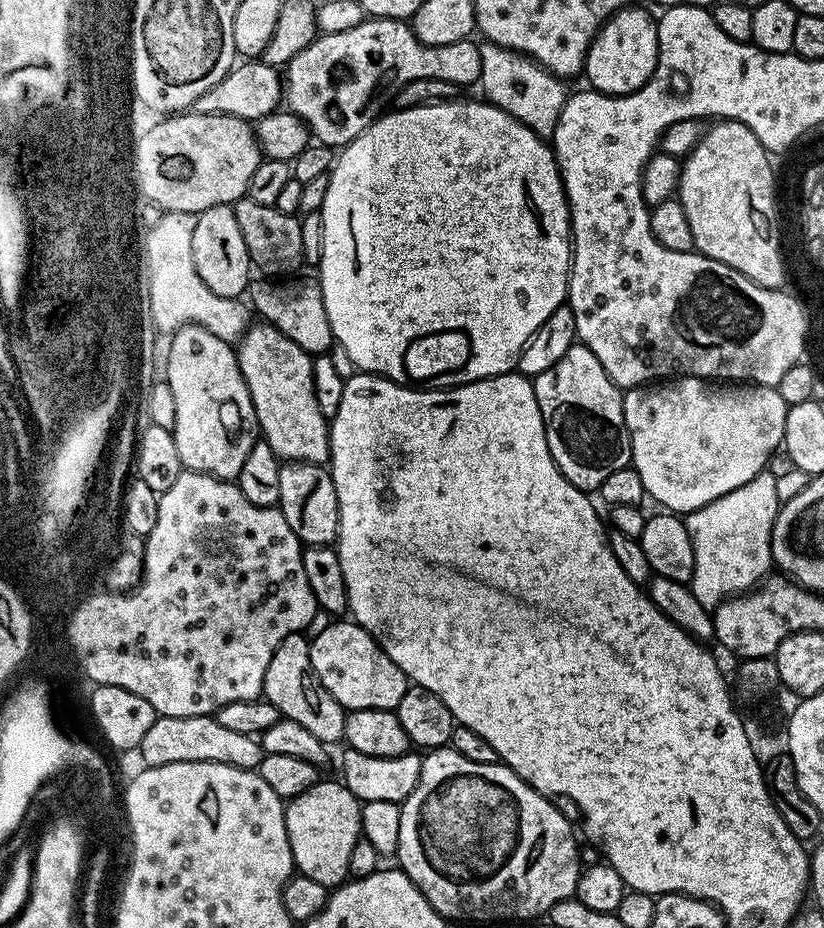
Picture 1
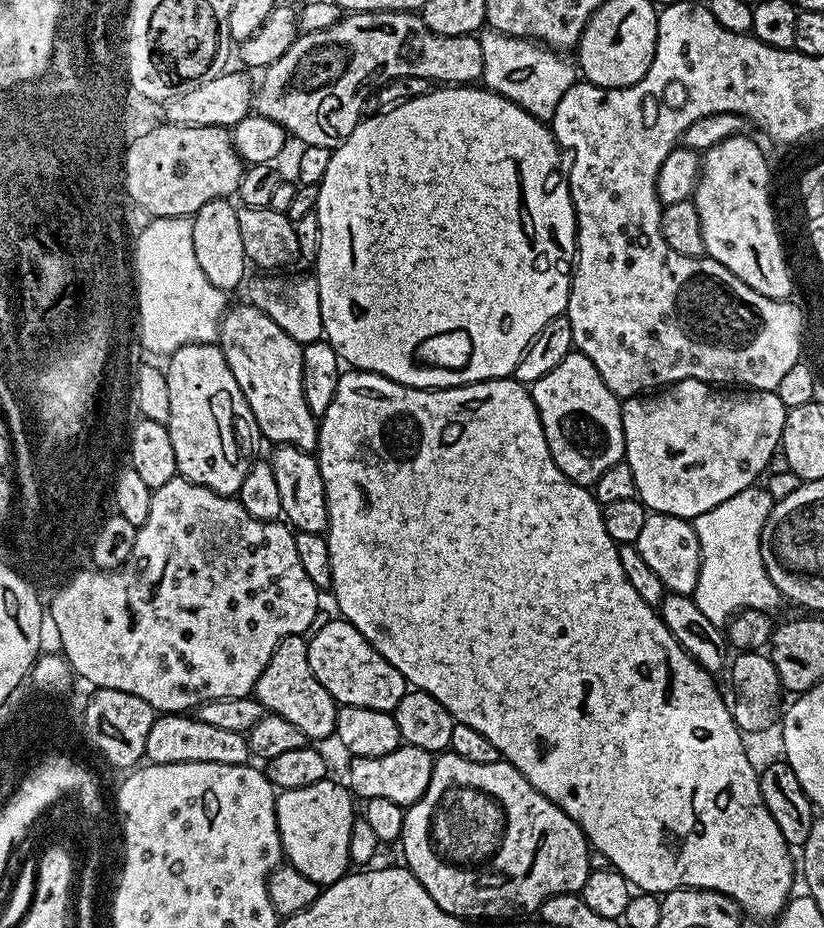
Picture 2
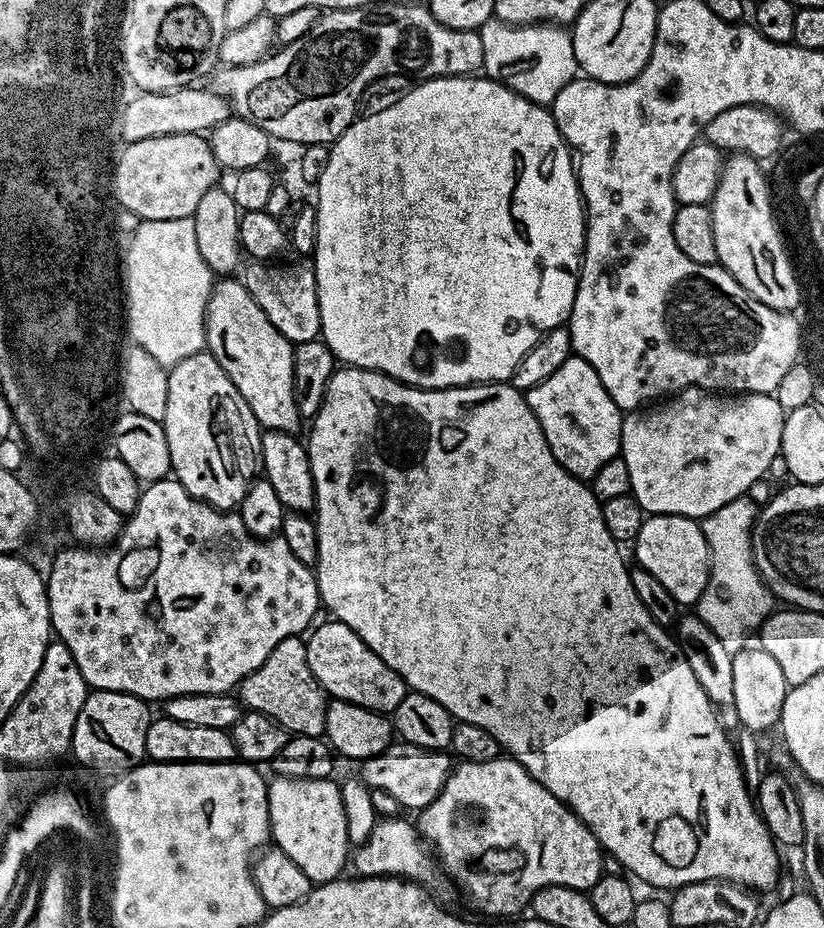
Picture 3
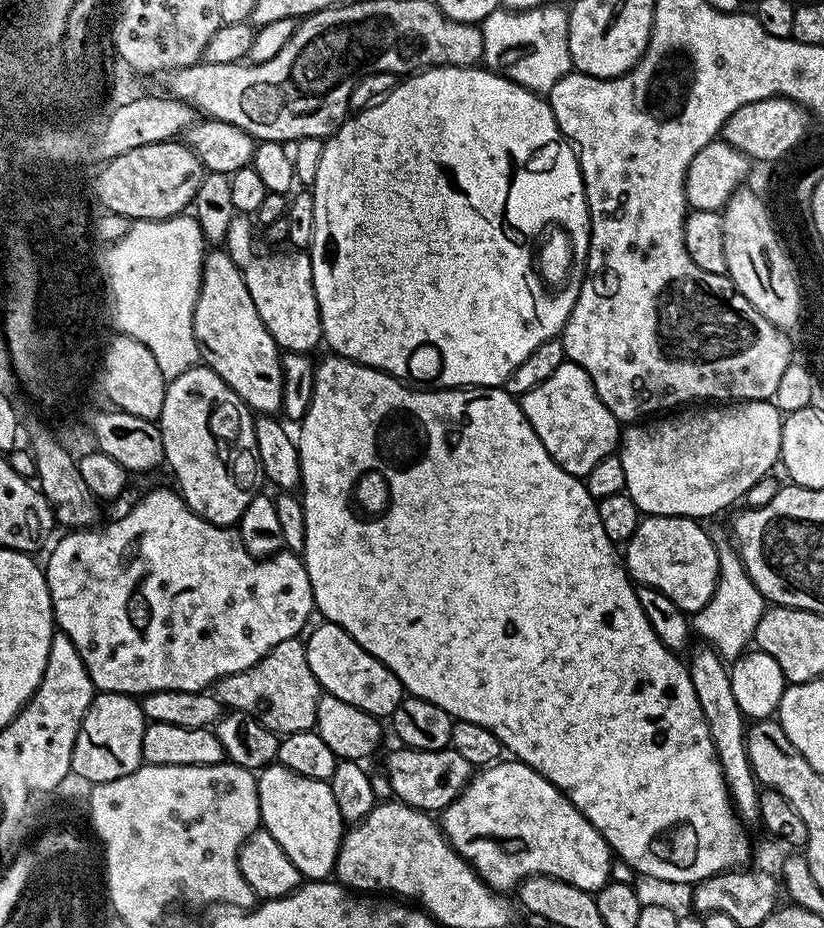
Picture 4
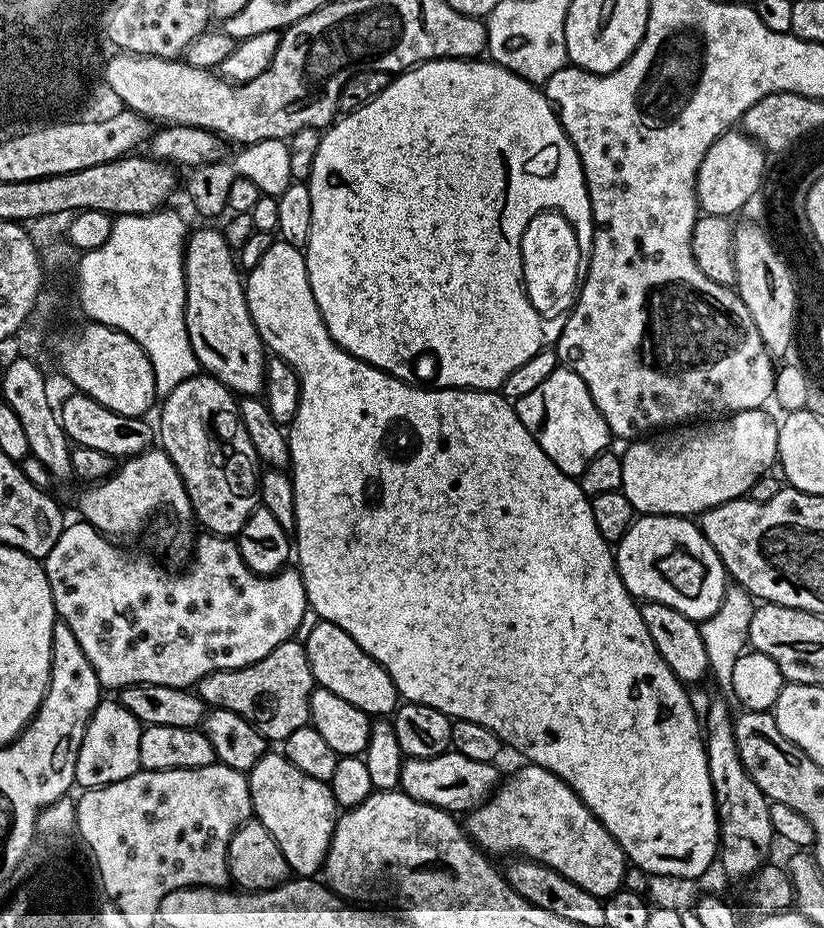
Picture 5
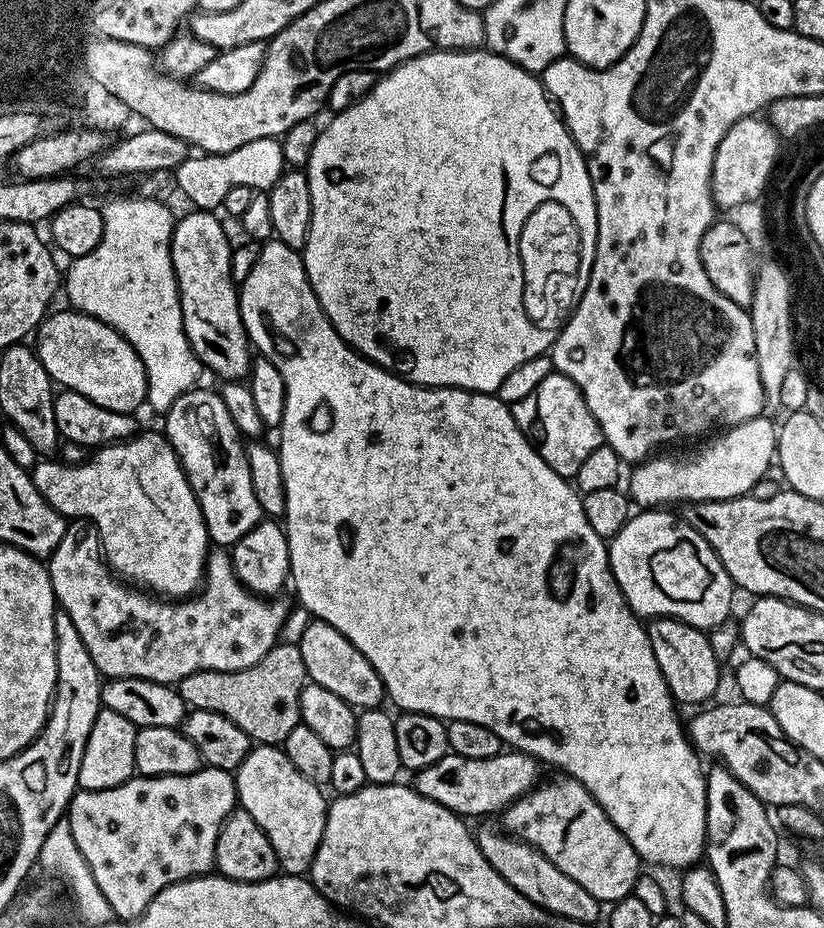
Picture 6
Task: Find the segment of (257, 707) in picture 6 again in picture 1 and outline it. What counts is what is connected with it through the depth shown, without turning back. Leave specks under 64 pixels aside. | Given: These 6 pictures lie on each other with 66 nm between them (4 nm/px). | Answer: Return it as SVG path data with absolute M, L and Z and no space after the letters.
M295 632L282 638L282 642L278 642L278 650L274 650L274 658L270 658L270 666L266 666L262 696L270 702L270 706L278 706L283 719L293 720L306 726L306 730L310 730L310 734L314 734L314 738L318 738L318 742L322 742L325 746L332 746L344 740L346 710L332 697L330 690L322 686L318 674L314 674L314 666L310 662L310 641L304 632Z

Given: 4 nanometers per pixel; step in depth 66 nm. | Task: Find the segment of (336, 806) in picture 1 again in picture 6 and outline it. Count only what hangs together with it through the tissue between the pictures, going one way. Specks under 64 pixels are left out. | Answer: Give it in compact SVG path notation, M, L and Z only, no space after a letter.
M280 746L253 747L234 775L239 807L246 814L250 814L250 818L254 818L258 826L262 826L266 838L270 838L270 846L274 846L274 854L280 863L280 872L289 876L304 876L312 867L318 842L322 842L322 830L326 830L329 801L324 800L325 789L319 784L310 782L310 778L298 774L294 762L290 762L290 758Z

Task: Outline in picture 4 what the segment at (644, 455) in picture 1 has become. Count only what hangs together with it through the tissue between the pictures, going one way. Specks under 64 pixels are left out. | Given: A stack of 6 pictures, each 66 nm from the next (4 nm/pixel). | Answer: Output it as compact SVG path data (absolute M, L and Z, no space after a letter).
M772 400L720 402L715 406L693 408L696 408L693 412L680 410L651 422L633 423L623 429L618 455L622 470L626 470L624 491L634 498L641 513L689 518L712 516L730 507L739 496L746 495L775 464L777 467L784 421L780 409Z

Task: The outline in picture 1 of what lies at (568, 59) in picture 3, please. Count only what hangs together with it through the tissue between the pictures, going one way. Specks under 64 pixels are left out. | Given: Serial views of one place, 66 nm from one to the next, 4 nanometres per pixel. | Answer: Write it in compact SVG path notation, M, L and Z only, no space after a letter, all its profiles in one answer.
M481 43L480 53L482 74L478 84L479 87L484 87L483 95L487 103L506 110L506 114L527 126L529 133L540 138L551 138L558 126L562 106L570 95L569 89L564 89L565 81L561 77L553 76L530 57L522 56L519 52L511 52L497 44Z

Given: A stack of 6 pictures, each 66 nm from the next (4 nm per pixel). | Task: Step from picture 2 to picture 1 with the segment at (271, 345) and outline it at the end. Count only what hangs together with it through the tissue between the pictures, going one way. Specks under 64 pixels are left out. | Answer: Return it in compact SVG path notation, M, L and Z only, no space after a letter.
M267 322L253 323L235 345L236 361L250 390L256 423L263 439L284 462L329 463L329 421L314 398L313 357L303 343L292 340Z

